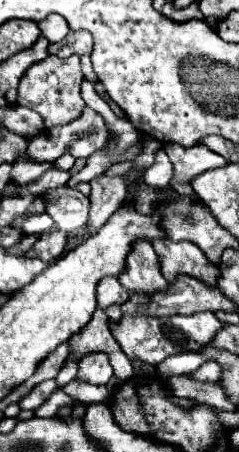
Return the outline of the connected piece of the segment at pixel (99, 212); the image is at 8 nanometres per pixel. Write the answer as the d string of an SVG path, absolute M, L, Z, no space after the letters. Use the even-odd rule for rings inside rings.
M97 176L89 184L91 184L91 196L89 196L91 212L83 238L93 236L127 198L127 184L121 176L115 178Z

